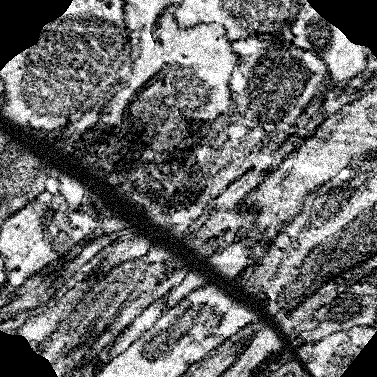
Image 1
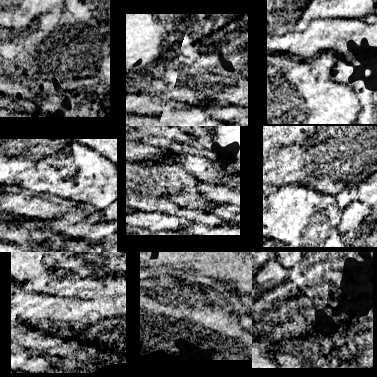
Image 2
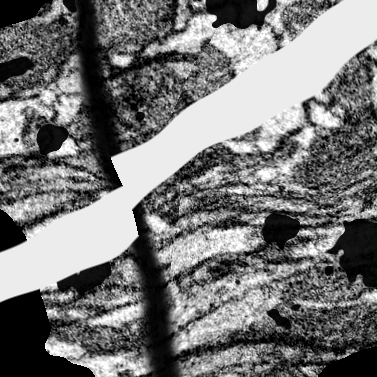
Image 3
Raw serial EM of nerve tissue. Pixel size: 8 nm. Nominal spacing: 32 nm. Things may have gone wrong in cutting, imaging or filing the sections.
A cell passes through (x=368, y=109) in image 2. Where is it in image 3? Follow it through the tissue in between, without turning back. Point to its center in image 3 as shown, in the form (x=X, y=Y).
(x=300, y=13)

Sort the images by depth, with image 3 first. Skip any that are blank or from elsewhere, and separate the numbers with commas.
3, 2, 1

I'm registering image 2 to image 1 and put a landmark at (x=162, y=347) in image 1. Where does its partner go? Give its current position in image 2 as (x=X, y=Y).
(x=16, y=154)

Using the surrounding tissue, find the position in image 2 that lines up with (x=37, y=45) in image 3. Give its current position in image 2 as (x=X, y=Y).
(x=357, y=141)

